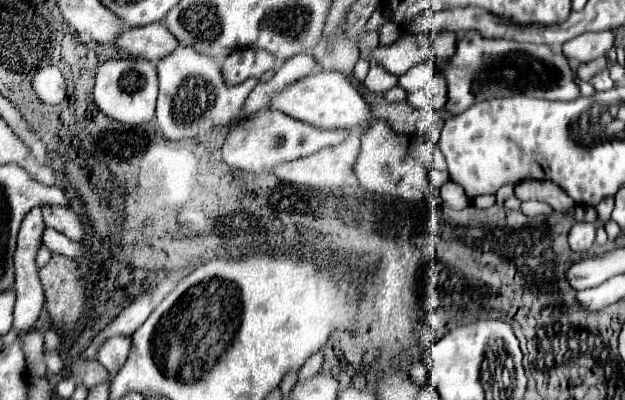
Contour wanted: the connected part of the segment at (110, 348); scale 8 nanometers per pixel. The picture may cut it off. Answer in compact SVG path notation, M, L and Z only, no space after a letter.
M112 336L110 340L106 340L104 344L98 346L98 354L96 354L96 360L110 372L110 374L116 374L126 358L128 358L128 352L130 352L130 346L132 346L132 340L128 336Z

